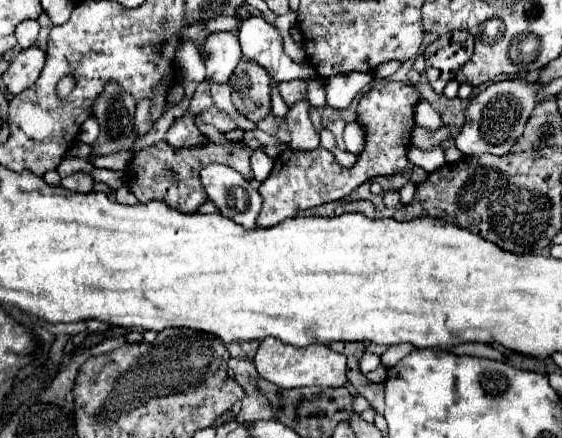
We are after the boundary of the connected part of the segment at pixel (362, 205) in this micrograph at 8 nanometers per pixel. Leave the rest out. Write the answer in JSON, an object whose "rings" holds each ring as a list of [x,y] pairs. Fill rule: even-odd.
{"rings":[[[350,201],[350,203],[344,203],[336,209],[336,215],[342,215],[342,213],[348,213],[348,211],[354,211],[354,213],[362,213],[366,217],[374,217],[374,205],[370,201]]]}

